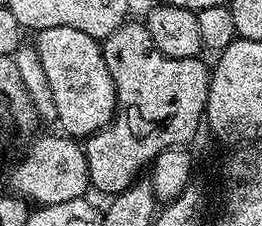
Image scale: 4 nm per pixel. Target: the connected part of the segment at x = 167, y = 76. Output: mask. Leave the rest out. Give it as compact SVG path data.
M125 20L110 36L103 38L102 48L110 79L116 88L116 111L112 120L83 142L88 168L88 183L93 190L115 195L136 184L140 173L149 168L155 157L166 147L187 146L188 140L202 129L205 120L204 108L208 102L210 69L195 57L168 57L154 43L151 31L143 20Z

